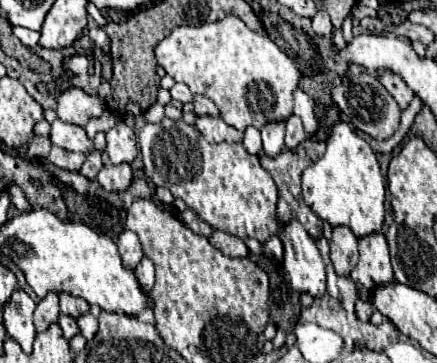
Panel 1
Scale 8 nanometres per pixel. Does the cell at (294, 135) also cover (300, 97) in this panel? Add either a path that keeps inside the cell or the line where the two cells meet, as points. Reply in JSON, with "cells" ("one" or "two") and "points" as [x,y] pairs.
{"cells":"two","points":[[293,115],[296,115],[298,118],[300,118],[300,120],[302,120],[304,130],[308,138]]}

